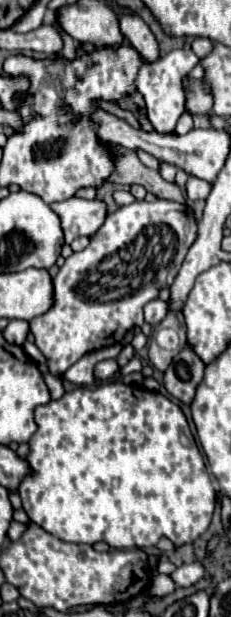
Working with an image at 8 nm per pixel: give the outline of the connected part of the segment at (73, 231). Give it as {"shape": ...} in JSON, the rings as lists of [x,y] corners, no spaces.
{"shape":[[[69,198],[63,202],[53,202],[51,210],[59,216],[65,244],[71,244],[79,236],[91,236],[105,218],[105,202]]]}

